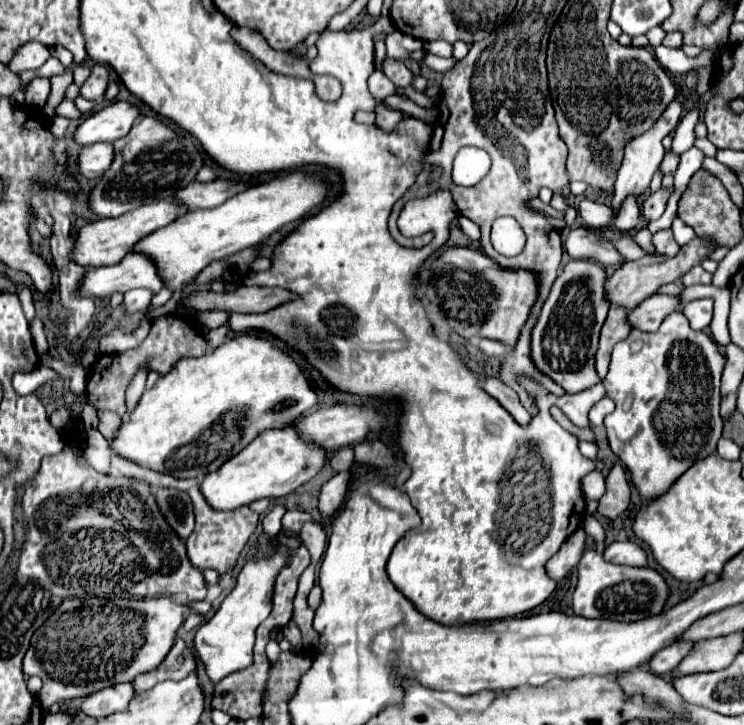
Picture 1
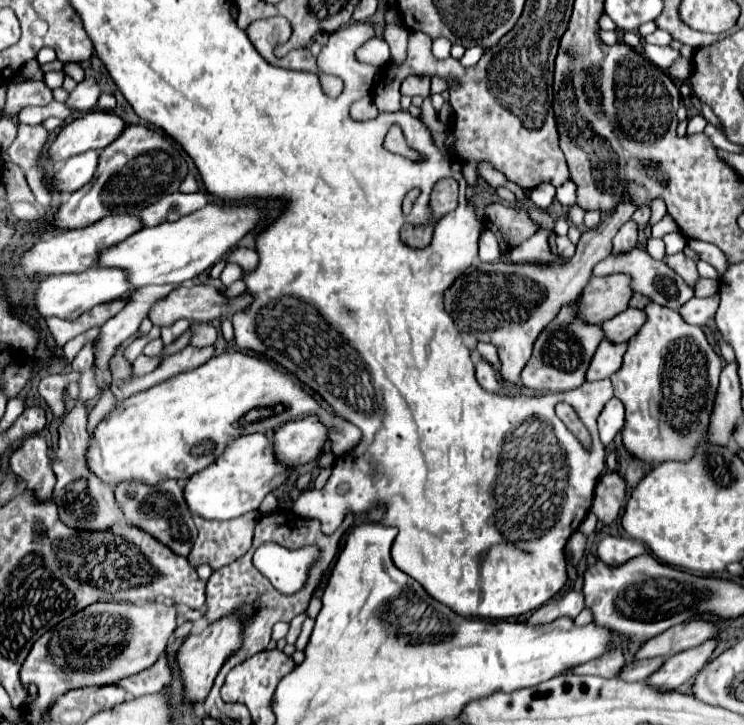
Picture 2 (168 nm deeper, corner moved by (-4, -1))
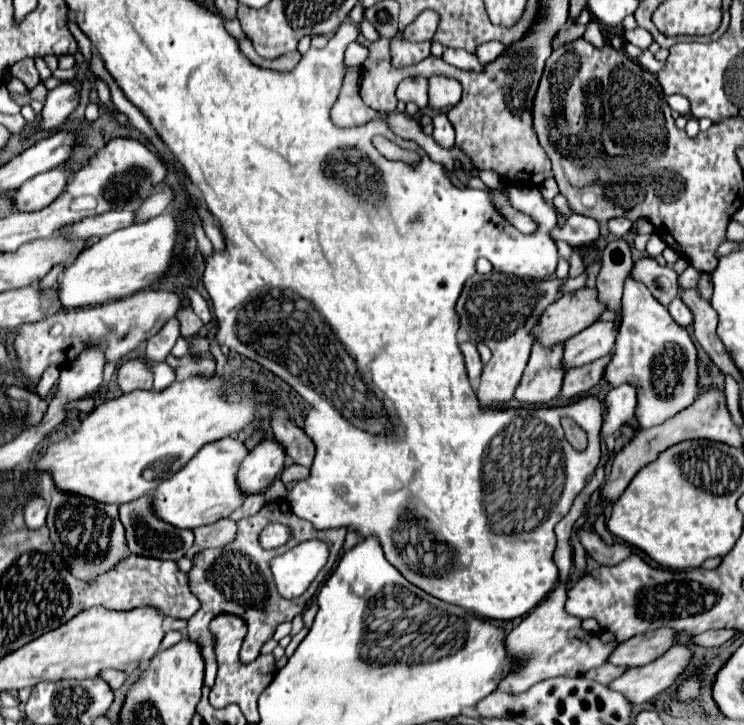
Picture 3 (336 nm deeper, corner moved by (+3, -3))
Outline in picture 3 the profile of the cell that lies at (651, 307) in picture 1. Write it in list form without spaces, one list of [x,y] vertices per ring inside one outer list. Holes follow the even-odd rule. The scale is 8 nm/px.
[[[594,323],[564,343],[562,367],[574,369],[610,353],[616,341],[614,323]]]

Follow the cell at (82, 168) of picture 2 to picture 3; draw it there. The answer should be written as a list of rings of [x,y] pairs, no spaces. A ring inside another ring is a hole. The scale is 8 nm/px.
[[[56,167],[52,171],[28,179],[14,195],[14,209],[30,213],[48,207],[62,193],[70,177],[72,177],[70,169]]]

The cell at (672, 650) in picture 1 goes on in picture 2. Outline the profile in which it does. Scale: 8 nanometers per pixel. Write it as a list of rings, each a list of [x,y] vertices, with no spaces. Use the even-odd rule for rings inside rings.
[[[663,657],[637,659],[637,661],[633,661],[631,665],[625,665],[625,669],[621,671],[619,679],[623,679],[623,681],[645,681],[645,679],[651,677],[651,673],[655,673],[663,663],[665,663]]]

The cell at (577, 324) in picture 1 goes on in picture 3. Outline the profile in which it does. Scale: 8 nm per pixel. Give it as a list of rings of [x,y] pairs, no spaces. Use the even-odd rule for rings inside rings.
[[[534,343],[528,367],[514,393],[514,399],[520,405],[534,405],[534,407],[546,405],[546,401],[556,399],[560,395],[564,379],[560,359],[562,359],[562,345],[546,349],[540,347],[540,343]]]

